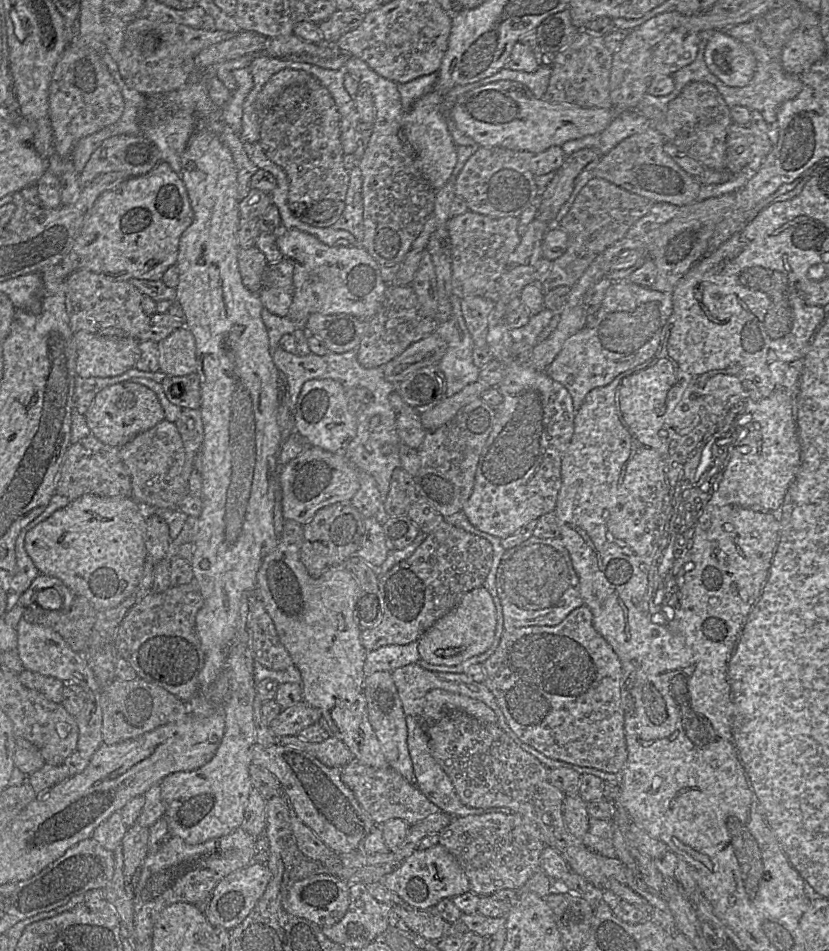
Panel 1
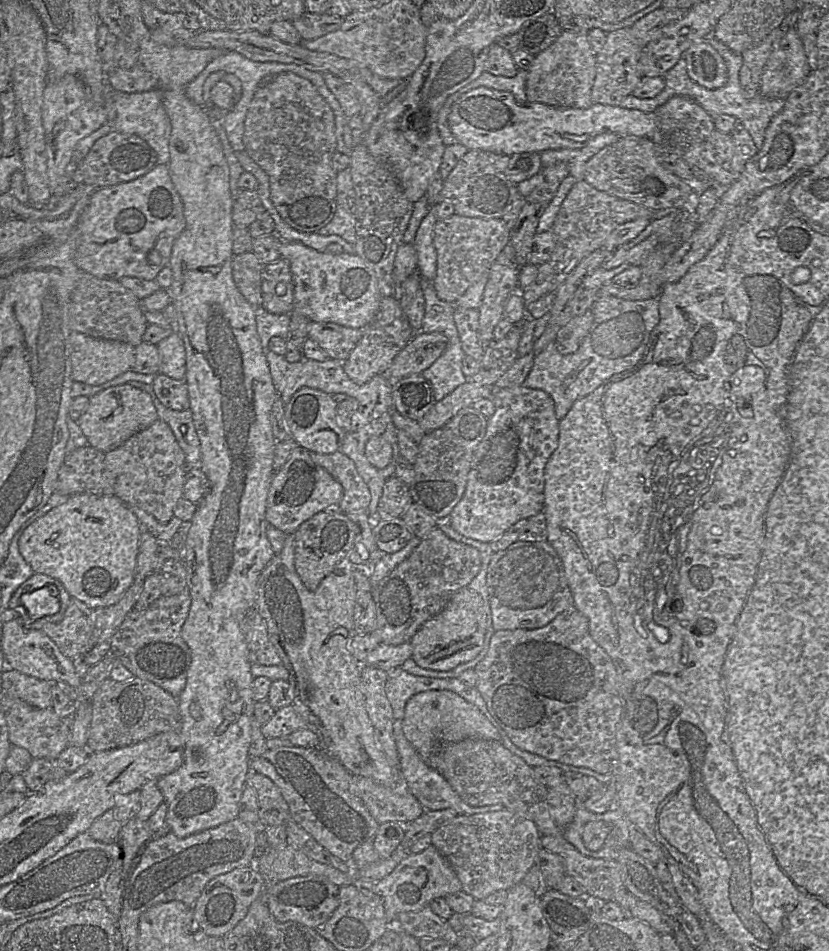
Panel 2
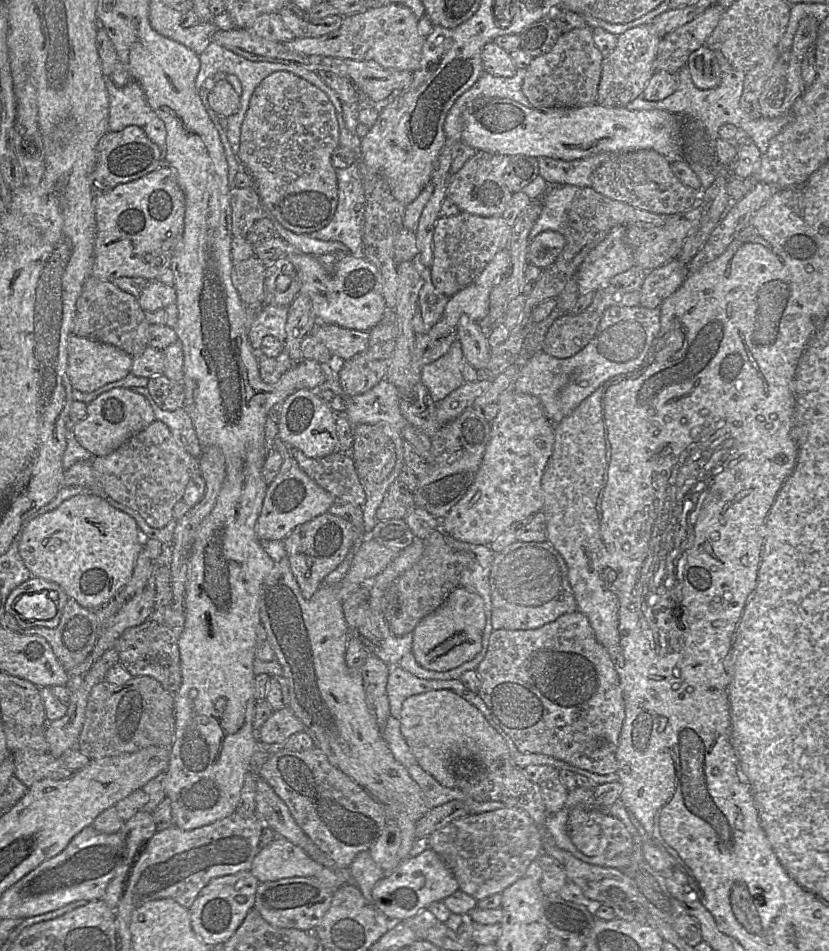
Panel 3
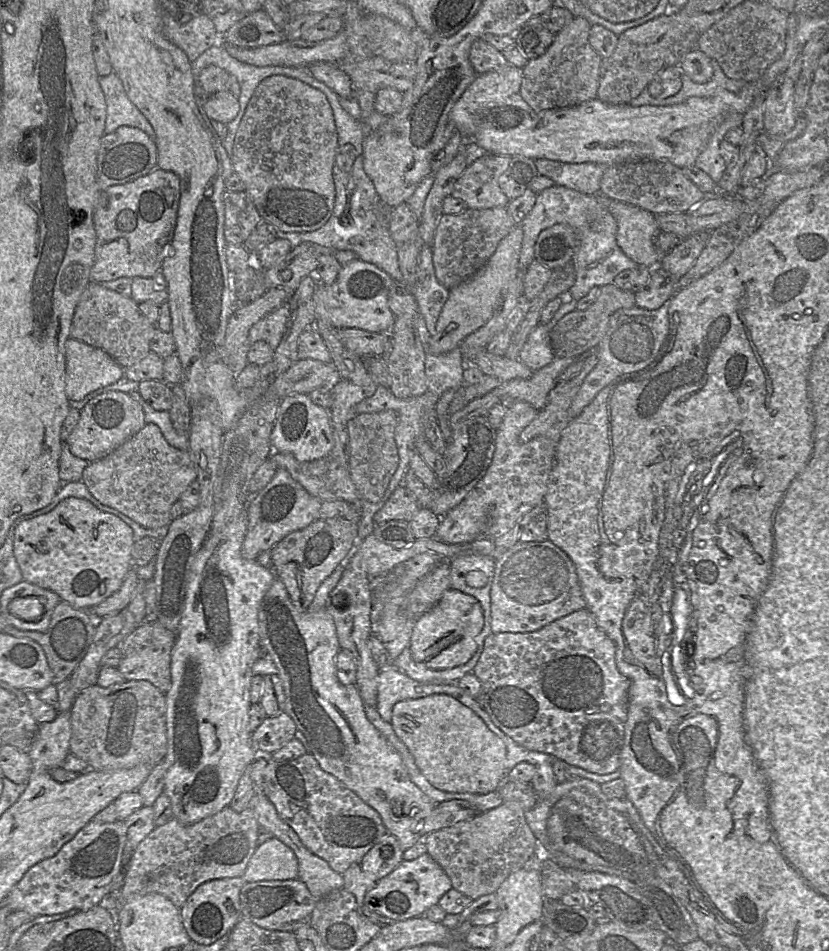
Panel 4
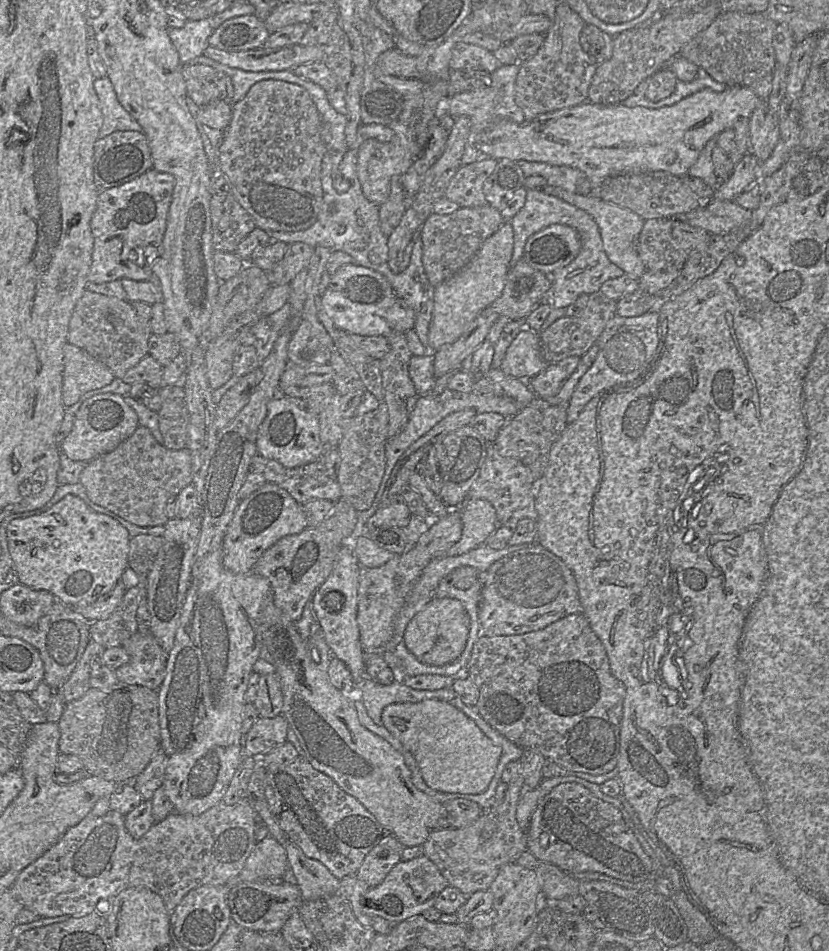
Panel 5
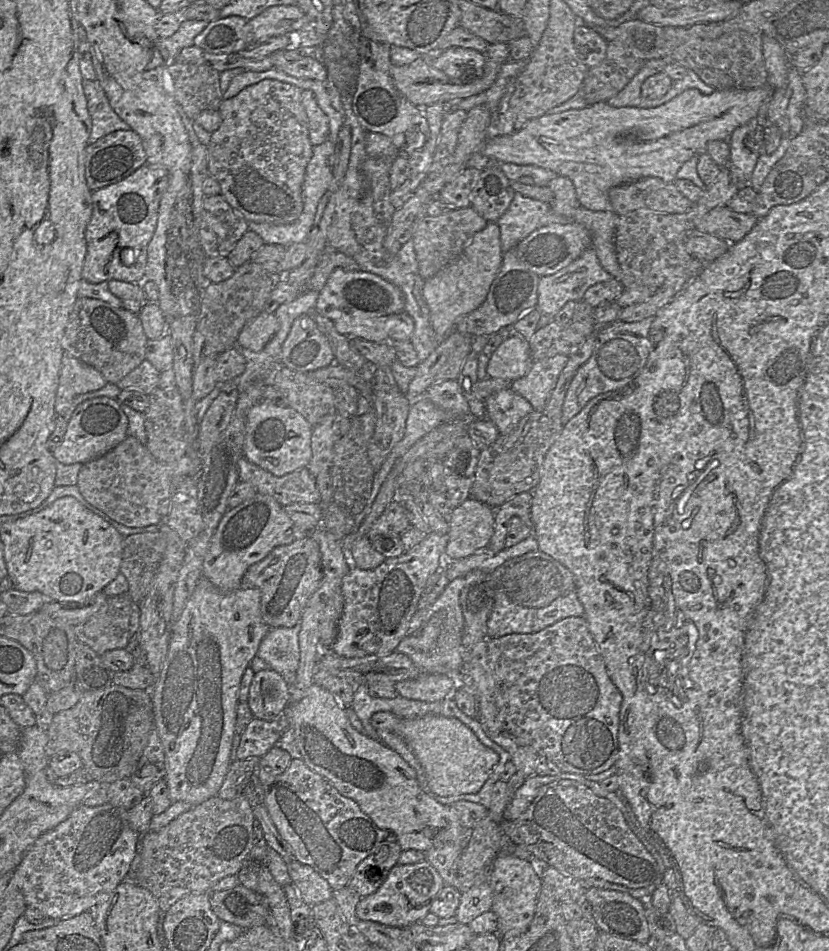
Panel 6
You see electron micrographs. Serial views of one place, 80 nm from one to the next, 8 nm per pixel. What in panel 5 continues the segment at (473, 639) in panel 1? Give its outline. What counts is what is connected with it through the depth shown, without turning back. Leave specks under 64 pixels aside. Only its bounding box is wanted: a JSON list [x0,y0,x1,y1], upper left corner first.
[403,598,469,666]

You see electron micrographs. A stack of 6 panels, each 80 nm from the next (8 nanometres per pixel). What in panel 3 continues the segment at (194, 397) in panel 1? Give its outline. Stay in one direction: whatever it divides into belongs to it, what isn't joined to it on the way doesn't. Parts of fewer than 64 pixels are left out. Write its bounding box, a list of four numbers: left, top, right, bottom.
[146,374,185,411]

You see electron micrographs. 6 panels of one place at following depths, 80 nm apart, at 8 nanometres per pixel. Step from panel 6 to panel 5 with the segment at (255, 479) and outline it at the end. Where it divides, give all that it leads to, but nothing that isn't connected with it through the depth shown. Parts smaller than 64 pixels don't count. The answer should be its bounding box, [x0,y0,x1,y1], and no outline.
[250,455,341,505]

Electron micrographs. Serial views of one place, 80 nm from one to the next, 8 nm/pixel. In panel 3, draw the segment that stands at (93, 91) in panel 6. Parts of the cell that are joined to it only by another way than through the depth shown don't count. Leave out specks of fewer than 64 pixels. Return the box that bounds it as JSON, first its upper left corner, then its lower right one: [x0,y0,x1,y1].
[105,77,166,165]

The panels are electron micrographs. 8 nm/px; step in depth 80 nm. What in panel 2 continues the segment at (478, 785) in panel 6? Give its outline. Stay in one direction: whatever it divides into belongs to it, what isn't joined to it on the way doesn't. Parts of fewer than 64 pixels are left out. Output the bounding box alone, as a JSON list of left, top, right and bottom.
[402,690,501,765]

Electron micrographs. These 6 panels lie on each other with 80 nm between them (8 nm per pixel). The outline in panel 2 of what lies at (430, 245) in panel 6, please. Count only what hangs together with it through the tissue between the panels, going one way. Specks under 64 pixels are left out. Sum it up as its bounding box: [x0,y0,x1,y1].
[433,215,511,303]

